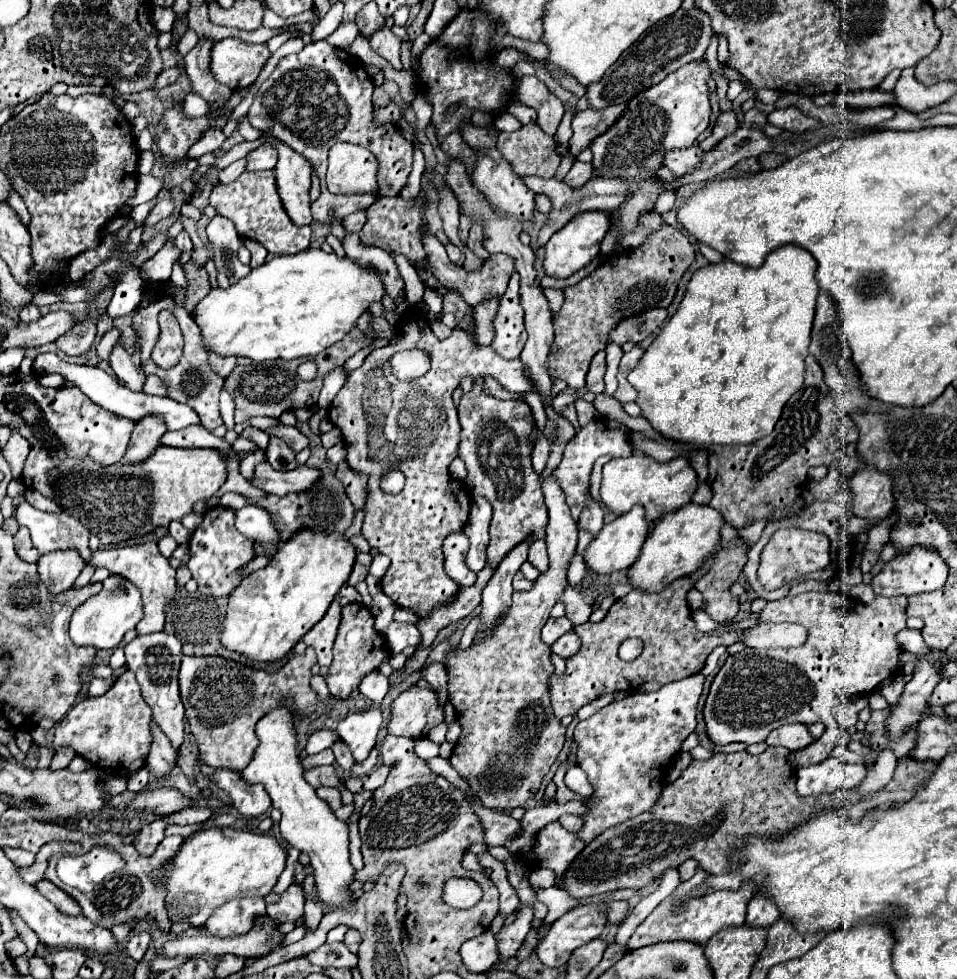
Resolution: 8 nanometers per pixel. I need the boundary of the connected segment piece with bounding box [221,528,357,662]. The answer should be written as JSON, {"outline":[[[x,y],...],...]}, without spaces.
{"outline":[[[297,530],[271,556],[269,564],[251,572],[231,592],[227,614],[221,626],[221,644],[247,654],[257,662],[283,658],[295,642],[309,632],[327,612],[341,586],[349,580],[357,558],[357,548],[339,532]]]}

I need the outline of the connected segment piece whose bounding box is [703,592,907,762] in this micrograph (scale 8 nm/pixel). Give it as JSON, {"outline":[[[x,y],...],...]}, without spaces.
{"outline":[[[803,592],[803,594],[797,594],[797,596],[787,596],[787,598],[781,598],[781,600],[775,600],[775,602],[767,602],[767,606],[761,610],[759,614],[759,621],[761,623],[782,623],[782,622],[791,622],[801,624],[807,628],[807,642],[799,648],[769,648],[769,650],[755,650],[755,648],[745,648],[743,652],[739,654],[733,654],[727,658],[727,662],[721,666],[719,674],[715,676],[713,684],[711,684],[711,690],[709,690],[709,696],[707,696],[707,702],[705,702],[705,708],[703,708],[703,714],[705,714],[705,722],[707,722],[707,734],[709,738],[715,742],[715,744],[729,744],[729,742],[745,742],[745,744],[755,744],[755,742],[761,742],[767,738],[767,734],[781,726],[781,724],[787,724],[787,722],[801,722],[801,724],[813,724],[813,722],[821,722],[825,724],[825,730],[819,740],[819,760],[815,758],[815,762],[821,762],[825,760],[837,738],[839,738],[839,724],[833,716],[833,708],[847,702],[851,696],[855,694],[863,694],[863,692],[873,692],[887,676],[891,676],[897,666],[899,666],[899,654],[903,652],[901,644],[897,642],[897,632],[901,632],[905,628],[905,620],[907,620],[907,614],[905,614],[905,608],[907,608],[907,598],[905,596],[895,596],[895,598],[883,598],[883,596],[877,596],[871,604],[863,604],[863,602],[855,602],[851,606],[849,612],[843,610],[843,592]]]}

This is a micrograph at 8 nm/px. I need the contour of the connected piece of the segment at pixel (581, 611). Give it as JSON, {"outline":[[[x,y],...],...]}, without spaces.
{"outline":[[[571,586],[565,588],[565,594],[561,596],[561,602],[565,602],[565,606],[567,606],[565,616],[573,622],[573,626],[585,624],[589,620],[591,604],[593,604],[597,592],[599,590],[589,590],[589,588],[583,588],[583,590],[577,590],[577,588],[571,588]]]}

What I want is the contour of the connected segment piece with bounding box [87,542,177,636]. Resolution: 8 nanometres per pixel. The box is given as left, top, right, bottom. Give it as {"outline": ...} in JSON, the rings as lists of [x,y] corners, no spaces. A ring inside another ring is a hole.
{"outline":[[[143,542],[143,544],[135,544],[135,546],[117,546],[117,548],[99,548],[93,552],[93,558],[87,560],[89,564],[93,564],[95,568],[105,566],[111,574],[119,574],[125,576],[127,580],[131,580],[133,584],[137,584],[137,588],[143,594],[143,610],[145,616],[143,620],[137,624],[137,634],[153,634],[153,632],[161,632],[163,624],[165,624],[165,610],[171,604],[173,596],[175,596],[175,568],[169,564],[169,558],[165,558],[155,542]]]}

